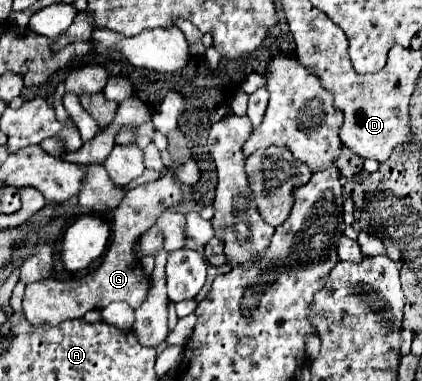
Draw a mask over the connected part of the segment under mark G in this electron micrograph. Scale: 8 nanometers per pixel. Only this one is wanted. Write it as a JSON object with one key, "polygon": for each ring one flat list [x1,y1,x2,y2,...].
{"polygon":[[164,174,160,180,138,186,134,190,128,190,120,206,114,210,112,220,112,244,104,256,104,262,88,272,82,278,74,280,42,280,26,286,24,294,24,316,32,326,58,326,64,320,82,318,88,310,94,308,106,308,110,302,122,300,128,302,132,308,140,308,142,302,148,296,150,290,150,276,144,272,140,260,134,256,132,248,134,242,140,240,140,236,152,228,160,214,164,214,168,208,178,206,184,200,182,186,174,180,172,174]]}

